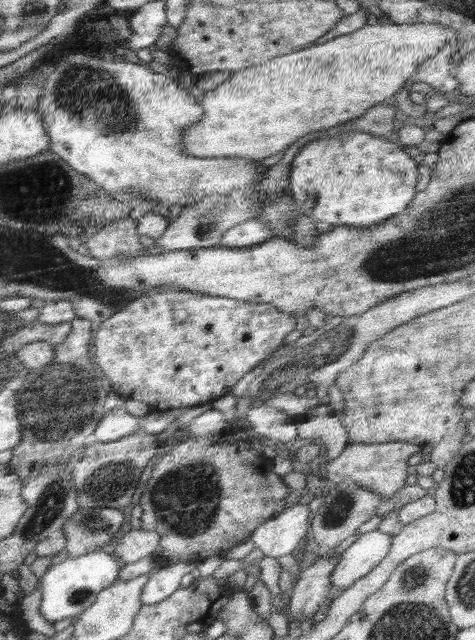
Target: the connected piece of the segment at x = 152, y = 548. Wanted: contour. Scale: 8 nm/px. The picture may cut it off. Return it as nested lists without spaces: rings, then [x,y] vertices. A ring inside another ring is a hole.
[[[131,529],[115,546],[114,555],[122,564],[137,562],[147,557],[153,557],[159,544],[160,536],[155,531]]]

